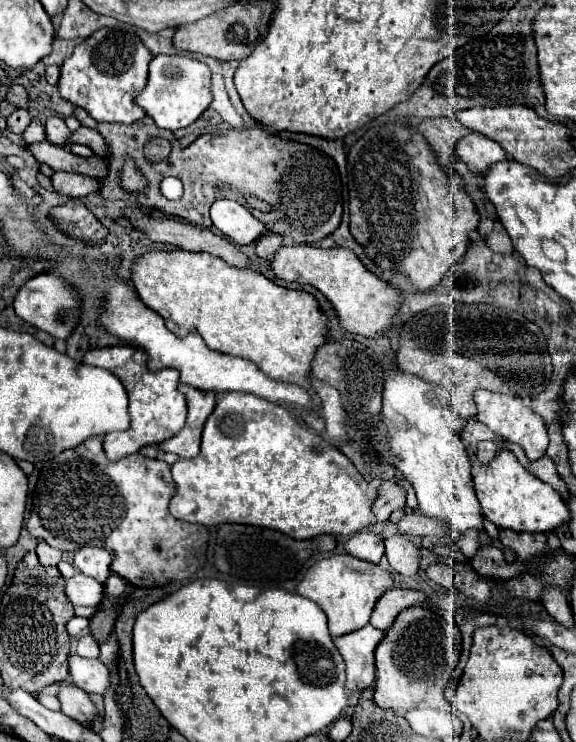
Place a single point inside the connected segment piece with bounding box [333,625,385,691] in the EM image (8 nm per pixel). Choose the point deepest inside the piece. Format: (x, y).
(357, 648)

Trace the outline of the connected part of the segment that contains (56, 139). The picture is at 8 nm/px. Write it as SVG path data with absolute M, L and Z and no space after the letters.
M47 117L45 121L45 133L47 133L47 139L51 143L57 143L57 145L65 145L65 139L69 137L69 129L65 125L65 121L61 117Z

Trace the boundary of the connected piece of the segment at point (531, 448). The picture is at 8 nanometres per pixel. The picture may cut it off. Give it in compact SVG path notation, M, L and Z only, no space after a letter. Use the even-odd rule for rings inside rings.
M475 391L475 403L477 403L475 419L479 423L487 425L491 431L505 437L507 441L521 445L525 449L529 461L537 461L539 457L545 455L545 449L547 449L547 443L549 443L545 421L537 413L533 413L529 407L525 407L519 397L491 393L491 391Z

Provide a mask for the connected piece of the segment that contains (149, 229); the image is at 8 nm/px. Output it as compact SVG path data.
M127 209L125 211L127 219L137 225L147 237L151 237L153 241L159 241L159 243L169 243L169 245L175 245L179 249L187 249L187 251L205 251L205 253L211 253L211 255L217 255L221 257L227 265L231 267L237 267L237 269L247 269L249 267L249 257L239 251L239 247L235 247L229 239L225 237L219 237L217 233L213 233L211 229L205 229L205 227L197 227L197 225L191 225L191 223L185 223L185 221L177 221L177 219L151 219L149 215L145 215L143 211L139 209Z

